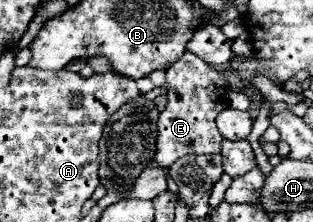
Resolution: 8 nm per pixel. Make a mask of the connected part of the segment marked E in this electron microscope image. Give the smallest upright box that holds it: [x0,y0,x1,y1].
[156,51,228,167]

